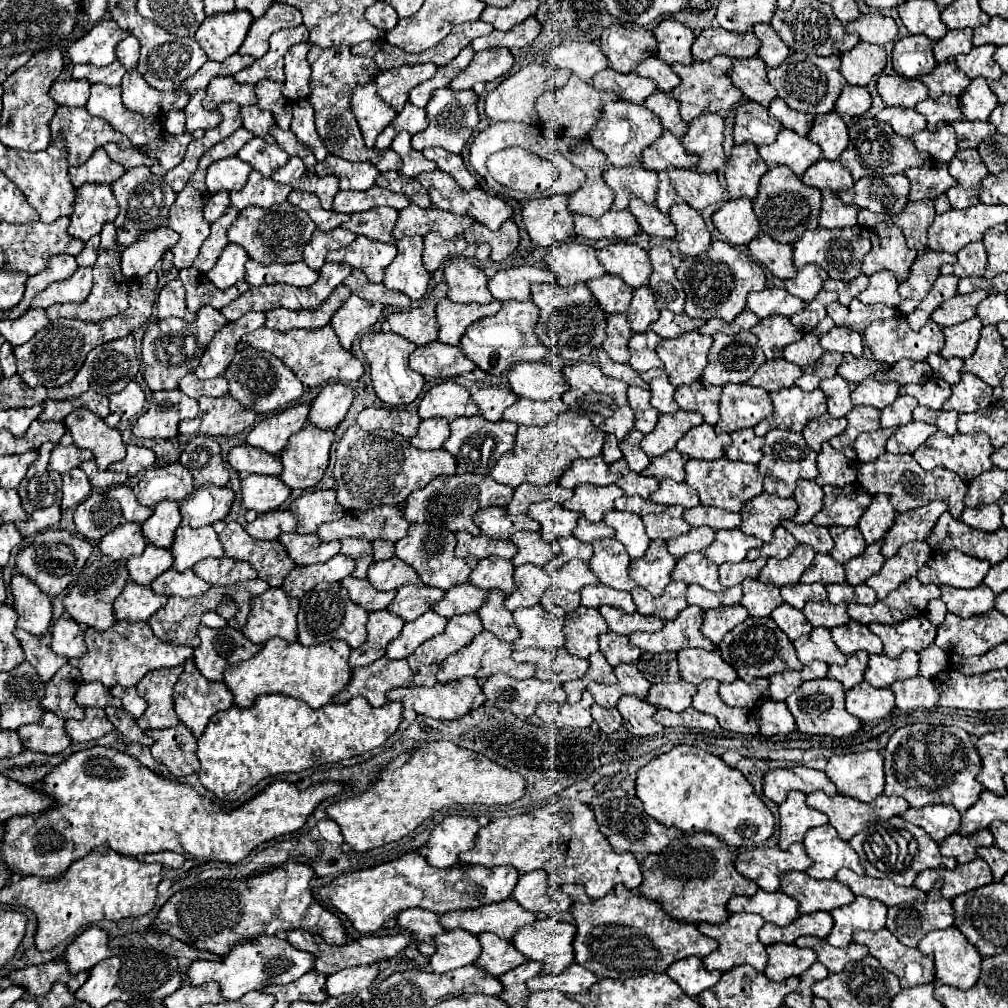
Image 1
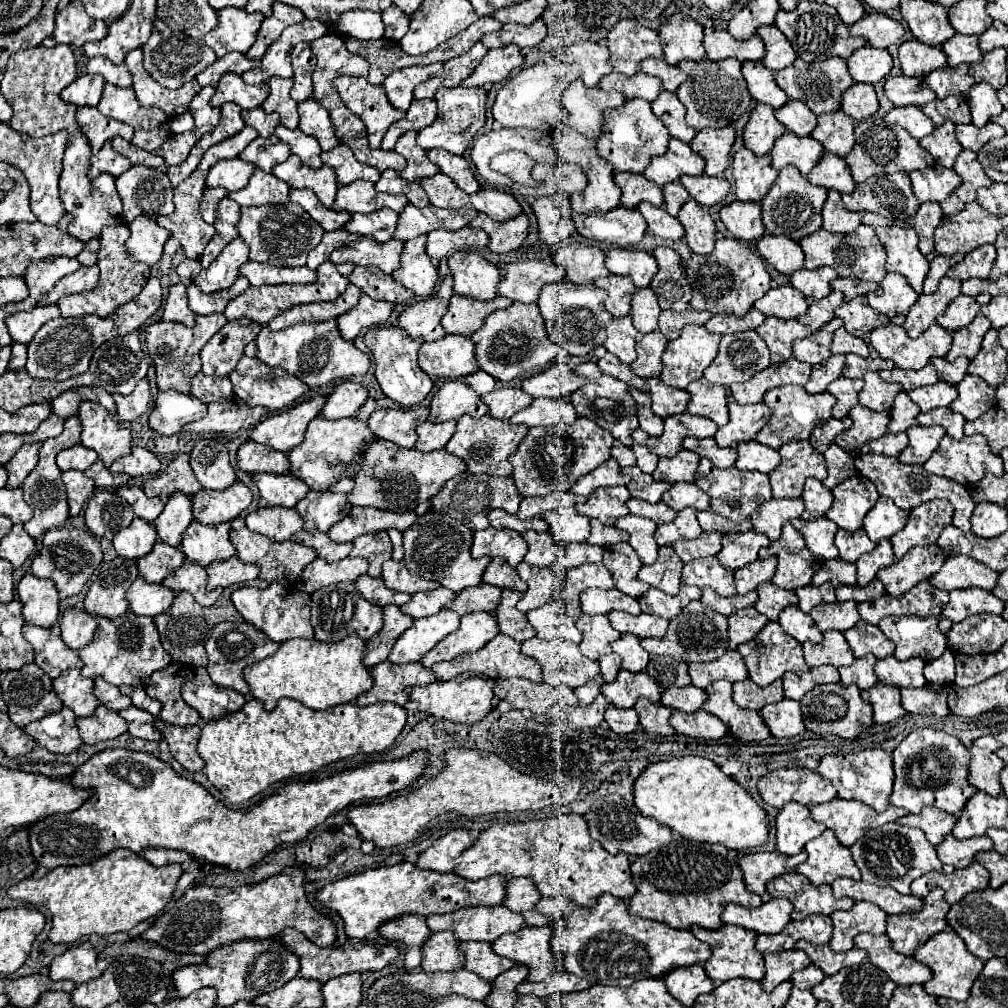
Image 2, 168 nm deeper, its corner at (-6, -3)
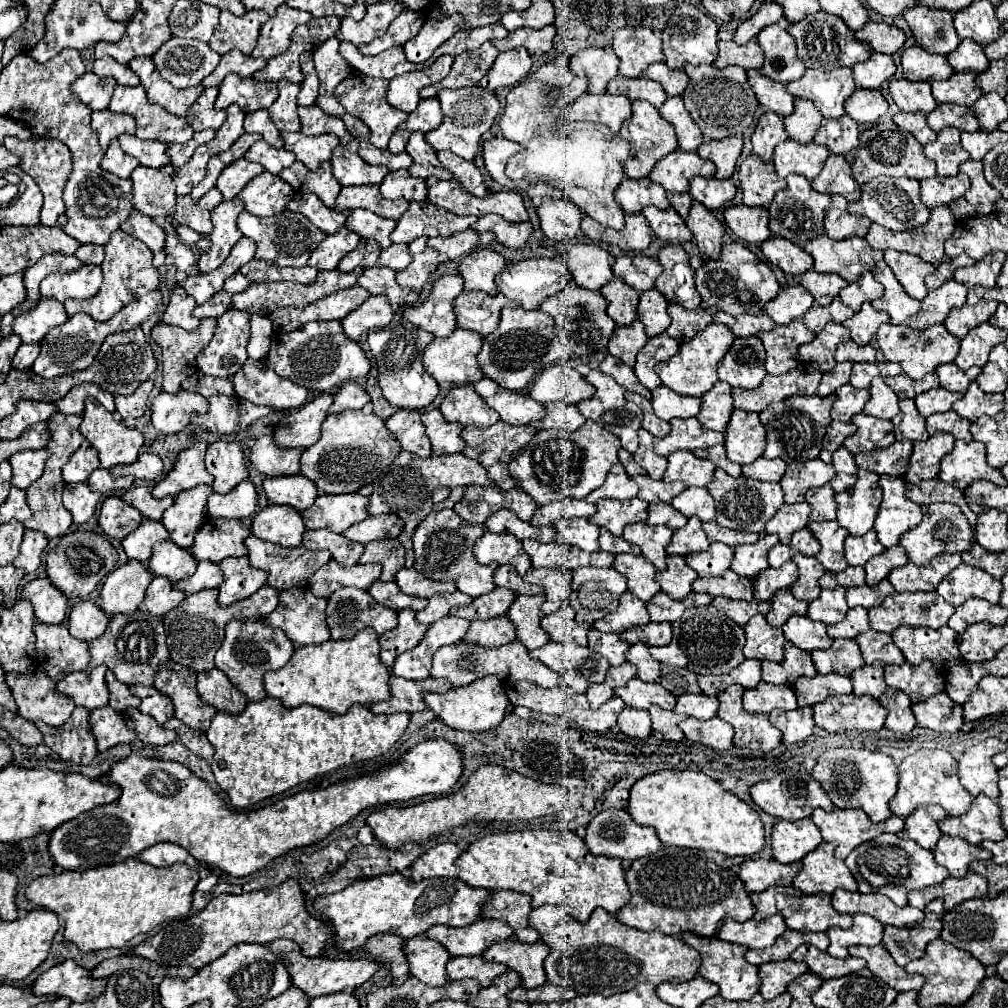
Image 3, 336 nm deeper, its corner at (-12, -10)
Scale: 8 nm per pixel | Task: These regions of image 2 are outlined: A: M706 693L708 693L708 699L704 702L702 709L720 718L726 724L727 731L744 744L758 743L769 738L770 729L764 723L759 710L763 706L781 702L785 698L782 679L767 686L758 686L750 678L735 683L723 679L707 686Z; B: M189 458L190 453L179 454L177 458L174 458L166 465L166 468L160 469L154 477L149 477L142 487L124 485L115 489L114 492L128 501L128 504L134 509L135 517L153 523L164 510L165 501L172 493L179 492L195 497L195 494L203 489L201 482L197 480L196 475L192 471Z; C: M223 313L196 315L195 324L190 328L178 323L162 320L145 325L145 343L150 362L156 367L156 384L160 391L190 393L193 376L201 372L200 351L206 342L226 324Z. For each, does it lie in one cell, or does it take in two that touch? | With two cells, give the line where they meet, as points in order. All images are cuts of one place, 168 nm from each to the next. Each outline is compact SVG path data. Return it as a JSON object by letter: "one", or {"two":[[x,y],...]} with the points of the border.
{"A":{"two":[[733,683],[733,701],[741,707],[758,711]]},"B":{"two":[[142,487],[141,489],[149,496],[158,496],[165,500]]},"C":"one"}

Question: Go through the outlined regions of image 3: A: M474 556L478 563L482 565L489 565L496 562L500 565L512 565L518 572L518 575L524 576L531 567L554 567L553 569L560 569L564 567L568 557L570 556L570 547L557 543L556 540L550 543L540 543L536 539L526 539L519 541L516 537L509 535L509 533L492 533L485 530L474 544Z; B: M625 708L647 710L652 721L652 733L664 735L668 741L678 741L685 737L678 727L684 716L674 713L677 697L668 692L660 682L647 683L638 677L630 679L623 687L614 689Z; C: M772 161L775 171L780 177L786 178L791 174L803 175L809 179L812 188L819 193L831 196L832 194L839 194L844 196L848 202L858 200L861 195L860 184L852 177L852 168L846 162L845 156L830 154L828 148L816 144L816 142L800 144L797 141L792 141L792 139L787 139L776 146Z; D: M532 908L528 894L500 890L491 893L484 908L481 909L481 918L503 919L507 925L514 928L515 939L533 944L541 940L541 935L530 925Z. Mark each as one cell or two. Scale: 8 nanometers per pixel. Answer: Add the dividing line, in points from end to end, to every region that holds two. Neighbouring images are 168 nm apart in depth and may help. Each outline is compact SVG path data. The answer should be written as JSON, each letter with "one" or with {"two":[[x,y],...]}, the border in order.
{"A":{"two":[[522,541],[523,550],[529,556],[532,566]]},"B":{"two":[[646,709],[651,704],[655,704],[672,710]]},"C":{"two":[[831,154],[821,168],[811,182]]},"D":"one"}

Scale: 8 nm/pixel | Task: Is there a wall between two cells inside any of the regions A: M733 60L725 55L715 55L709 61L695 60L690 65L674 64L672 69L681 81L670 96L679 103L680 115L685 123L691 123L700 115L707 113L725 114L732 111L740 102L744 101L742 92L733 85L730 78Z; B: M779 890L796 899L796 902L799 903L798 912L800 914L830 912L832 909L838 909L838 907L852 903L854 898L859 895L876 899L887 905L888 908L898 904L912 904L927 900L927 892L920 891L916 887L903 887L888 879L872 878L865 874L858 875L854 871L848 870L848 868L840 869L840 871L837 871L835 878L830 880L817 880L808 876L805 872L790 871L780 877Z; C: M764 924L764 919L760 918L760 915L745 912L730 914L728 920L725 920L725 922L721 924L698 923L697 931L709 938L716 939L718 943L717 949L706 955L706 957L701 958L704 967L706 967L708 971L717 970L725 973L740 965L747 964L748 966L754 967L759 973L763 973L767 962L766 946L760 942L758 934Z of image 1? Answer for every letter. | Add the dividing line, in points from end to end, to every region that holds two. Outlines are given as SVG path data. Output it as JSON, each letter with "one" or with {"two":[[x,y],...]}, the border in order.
{"A":"one","B":{"two":[[834,878],[843,882],[857,895]]},"C":"one"}

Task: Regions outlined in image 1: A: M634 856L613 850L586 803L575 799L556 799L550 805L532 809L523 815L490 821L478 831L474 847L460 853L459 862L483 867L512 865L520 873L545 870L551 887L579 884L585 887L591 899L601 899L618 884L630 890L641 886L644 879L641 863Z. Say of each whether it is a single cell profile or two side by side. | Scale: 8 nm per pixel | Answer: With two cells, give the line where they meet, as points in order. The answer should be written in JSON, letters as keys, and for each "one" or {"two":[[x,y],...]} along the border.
{"A":"one"}

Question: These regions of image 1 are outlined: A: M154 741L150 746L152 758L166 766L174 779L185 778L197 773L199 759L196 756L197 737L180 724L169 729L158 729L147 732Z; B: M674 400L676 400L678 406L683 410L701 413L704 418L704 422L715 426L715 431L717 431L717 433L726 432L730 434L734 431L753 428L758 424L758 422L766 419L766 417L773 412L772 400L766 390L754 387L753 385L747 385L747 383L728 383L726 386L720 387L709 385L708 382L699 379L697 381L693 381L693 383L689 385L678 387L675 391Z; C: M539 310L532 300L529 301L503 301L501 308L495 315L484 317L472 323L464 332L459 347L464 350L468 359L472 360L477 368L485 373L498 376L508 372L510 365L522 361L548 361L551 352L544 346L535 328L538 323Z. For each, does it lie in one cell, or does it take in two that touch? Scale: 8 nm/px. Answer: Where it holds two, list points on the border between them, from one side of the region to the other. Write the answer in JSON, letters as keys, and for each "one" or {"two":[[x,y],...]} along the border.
{"A":"one","B":{"two":[[723,387],[718,403],[718,419],[715,425]]},"C":"one"}

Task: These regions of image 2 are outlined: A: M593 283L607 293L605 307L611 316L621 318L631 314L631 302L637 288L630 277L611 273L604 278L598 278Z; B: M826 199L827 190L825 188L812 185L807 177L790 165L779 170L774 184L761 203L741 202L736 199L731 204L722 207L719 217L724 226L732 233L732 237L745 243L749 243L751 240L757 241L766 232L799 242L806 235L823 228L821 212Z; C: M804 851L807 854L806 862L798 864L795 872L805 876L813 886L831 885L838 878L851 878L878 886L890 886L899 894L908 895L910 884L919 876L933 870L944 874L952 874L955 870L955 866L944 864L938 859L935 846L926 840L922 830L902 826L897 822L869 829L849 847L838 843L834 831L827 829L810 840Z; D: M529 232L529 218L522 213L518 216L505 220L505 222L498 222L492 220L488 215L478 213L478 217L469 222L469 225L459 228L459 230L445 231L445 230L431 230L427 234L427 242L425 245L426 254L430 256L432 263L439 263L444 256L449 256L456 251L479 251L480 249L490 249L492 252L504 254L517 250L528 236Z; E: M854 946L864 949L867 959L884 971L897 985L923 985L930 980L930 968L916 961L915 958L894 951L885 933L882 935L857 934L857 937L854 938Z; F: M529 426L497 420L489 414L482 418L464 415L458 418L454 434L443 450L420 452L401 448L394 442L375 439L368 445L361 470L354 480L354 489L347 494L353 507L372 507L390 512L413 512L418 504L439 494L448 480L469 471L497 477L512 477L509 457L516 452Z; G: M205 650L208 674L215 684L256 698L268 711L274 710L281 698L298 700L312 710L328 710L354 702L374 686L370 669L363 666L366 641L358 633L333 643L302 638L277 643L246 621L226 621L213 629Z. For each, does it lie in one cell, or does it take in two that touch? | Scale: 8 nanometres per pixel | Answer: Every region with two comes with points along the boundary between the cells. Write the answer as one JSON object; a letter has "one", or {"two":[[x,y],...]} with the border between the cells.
{"A":"one","B":{"two":[[761,203],[761,222],[766,231]]},"C":{"two":[[849,847],[852,861],[859,870],[861,880]]},"D":{"two":[[468,225],[480,228],[487,235],[488,246]]},"E":"one","F":{"two":[[445,450],[457,455],[465,463],[467,470]]},"G":{"two":[[280,643],[271,655],[248,665],[242,671],[243,678],[250,690],[250,695]]}}

